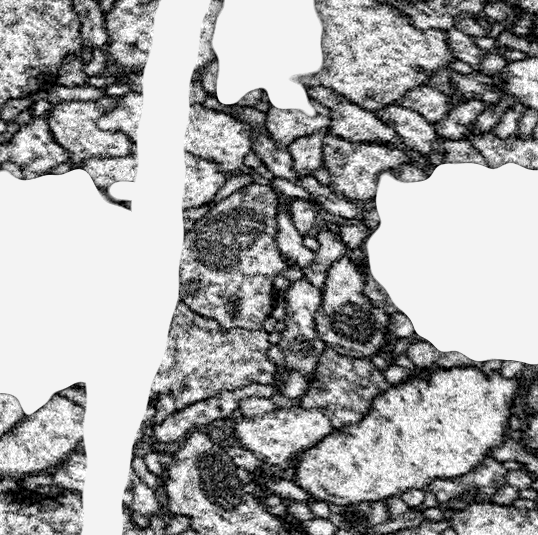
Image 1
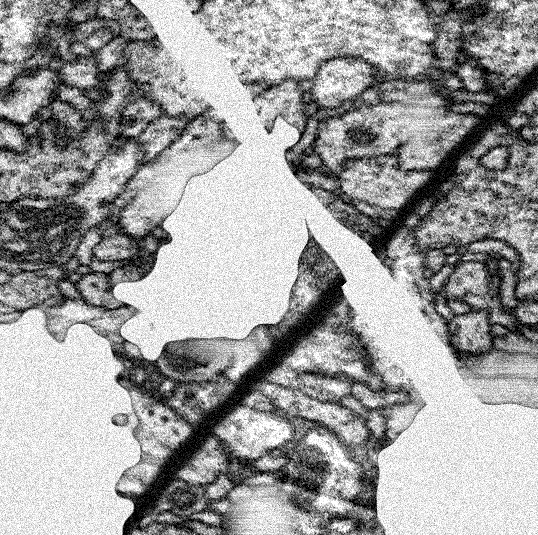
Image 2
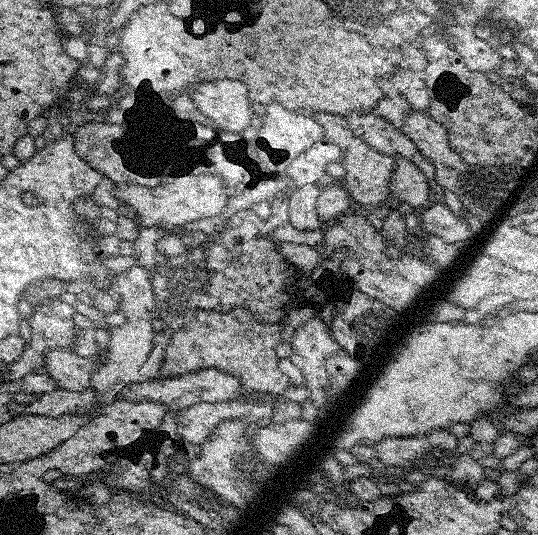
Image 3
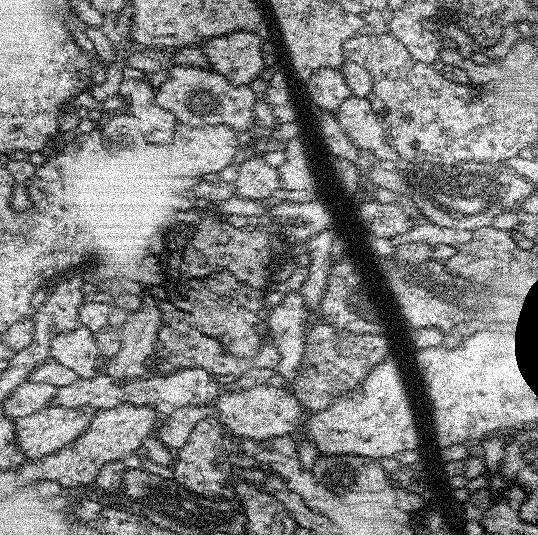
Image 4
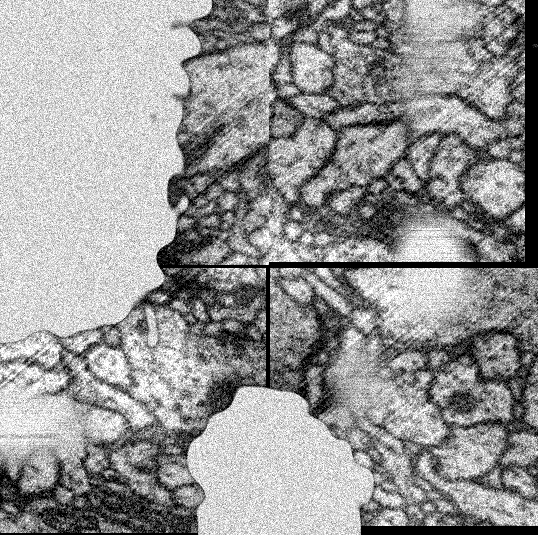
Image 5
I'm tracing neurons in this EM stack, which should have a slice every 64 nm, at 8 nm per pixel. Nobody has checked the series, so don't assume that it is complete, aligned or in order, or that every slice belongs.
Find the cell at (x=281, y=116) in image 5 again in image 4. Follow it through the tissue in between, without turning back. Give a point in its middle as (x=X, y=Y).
(x=28, y=399)

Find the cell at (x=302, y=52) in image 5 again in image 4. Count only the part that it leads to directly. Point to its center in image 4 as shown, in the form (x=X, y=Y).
(x=77, y=351)

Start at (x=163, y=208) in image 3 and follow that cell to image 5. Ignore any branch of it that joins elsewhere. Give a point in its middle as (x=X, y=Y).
(x=470, y=453)

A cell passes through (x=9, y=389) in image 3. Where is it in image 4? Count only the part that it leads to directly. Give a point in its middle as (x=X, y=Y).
(x=52, y=374)

